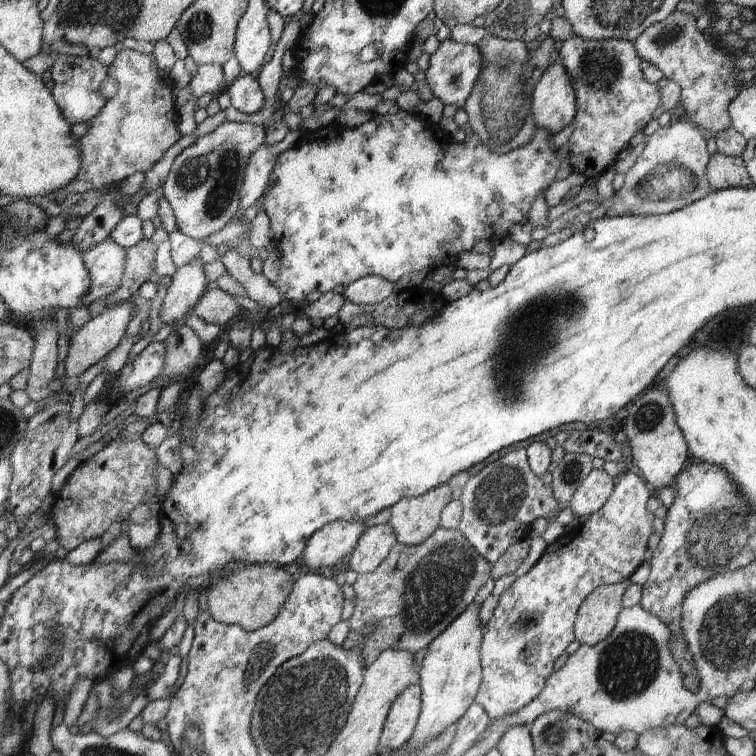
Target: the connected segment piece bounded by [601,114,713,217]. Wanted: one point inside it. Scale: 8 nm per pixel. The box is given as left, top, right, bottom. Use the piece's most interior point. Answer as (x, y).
(670, 173)

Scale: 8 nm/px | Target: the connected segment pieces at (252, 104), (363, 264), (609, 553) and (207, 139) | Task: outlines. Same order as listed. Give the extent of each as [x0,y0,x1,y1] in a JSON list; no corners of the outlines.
[[227,74,264,114],[259,110,560,304],[474,467,655,722],[162,118,265,240]]

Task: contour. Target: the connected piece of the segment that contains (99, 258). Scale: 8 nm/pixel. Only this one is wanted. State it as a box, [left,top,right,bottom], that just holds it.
[79,238,126,306]

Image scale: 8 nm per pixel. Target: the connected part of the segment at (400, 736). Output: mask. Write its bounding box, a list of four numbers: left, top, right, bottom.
[377,684,421,754]

